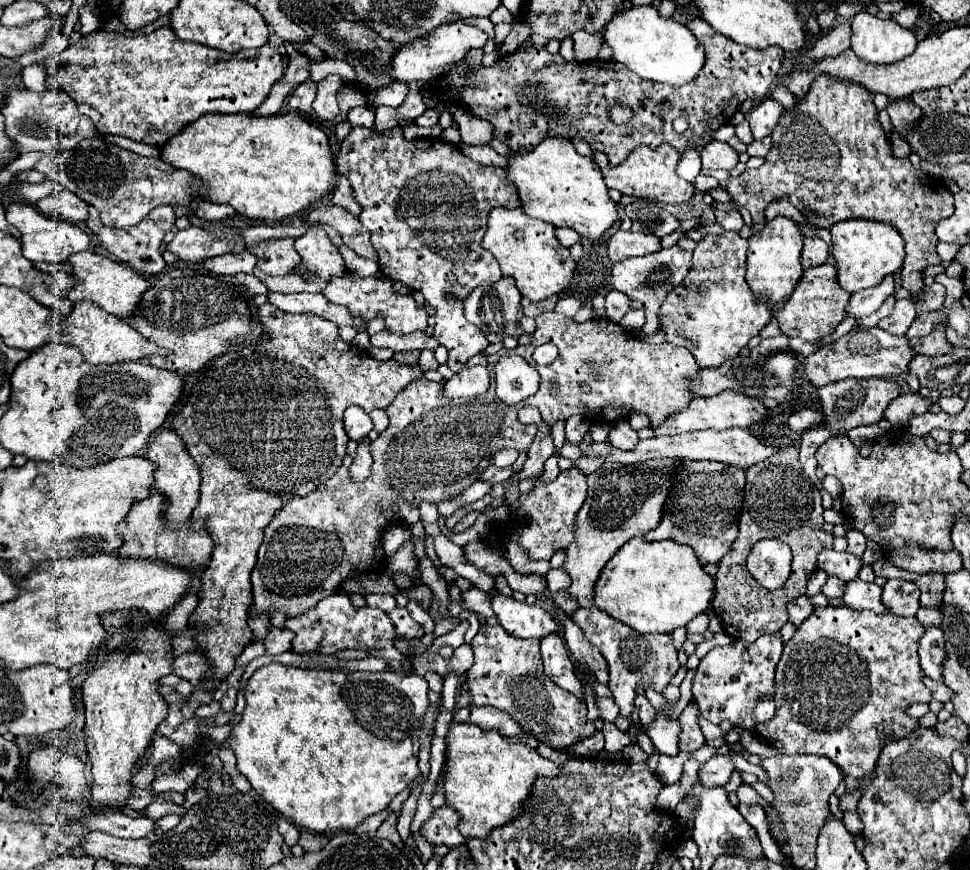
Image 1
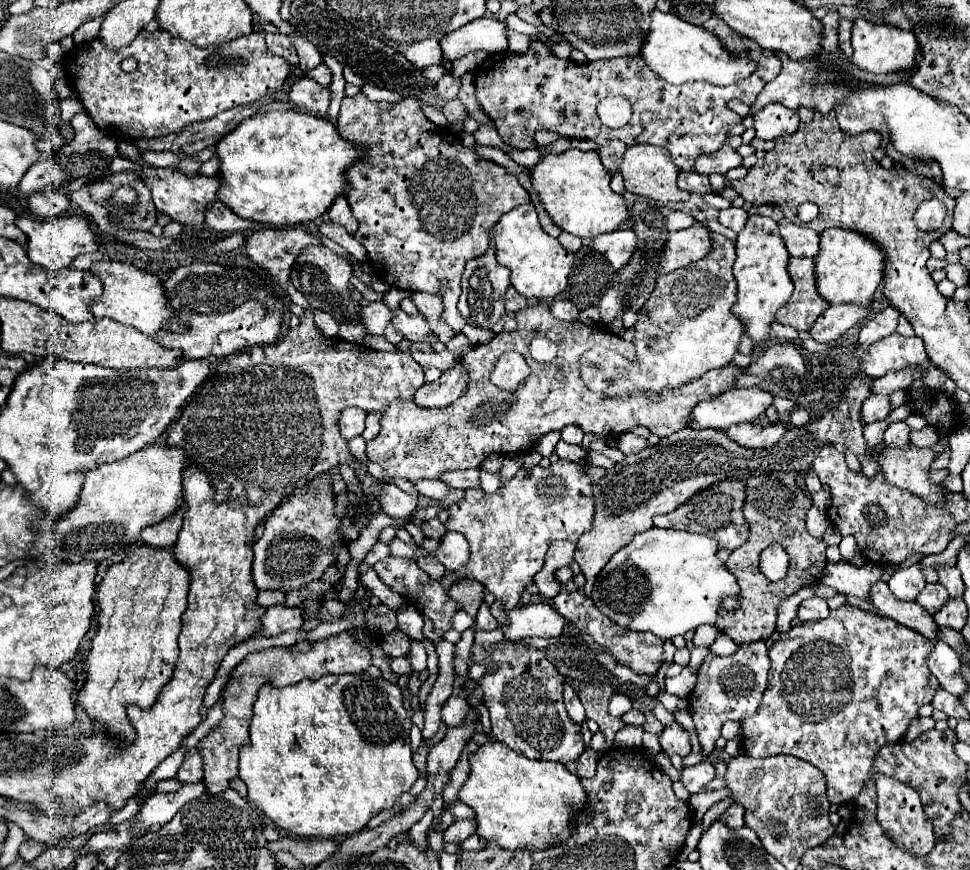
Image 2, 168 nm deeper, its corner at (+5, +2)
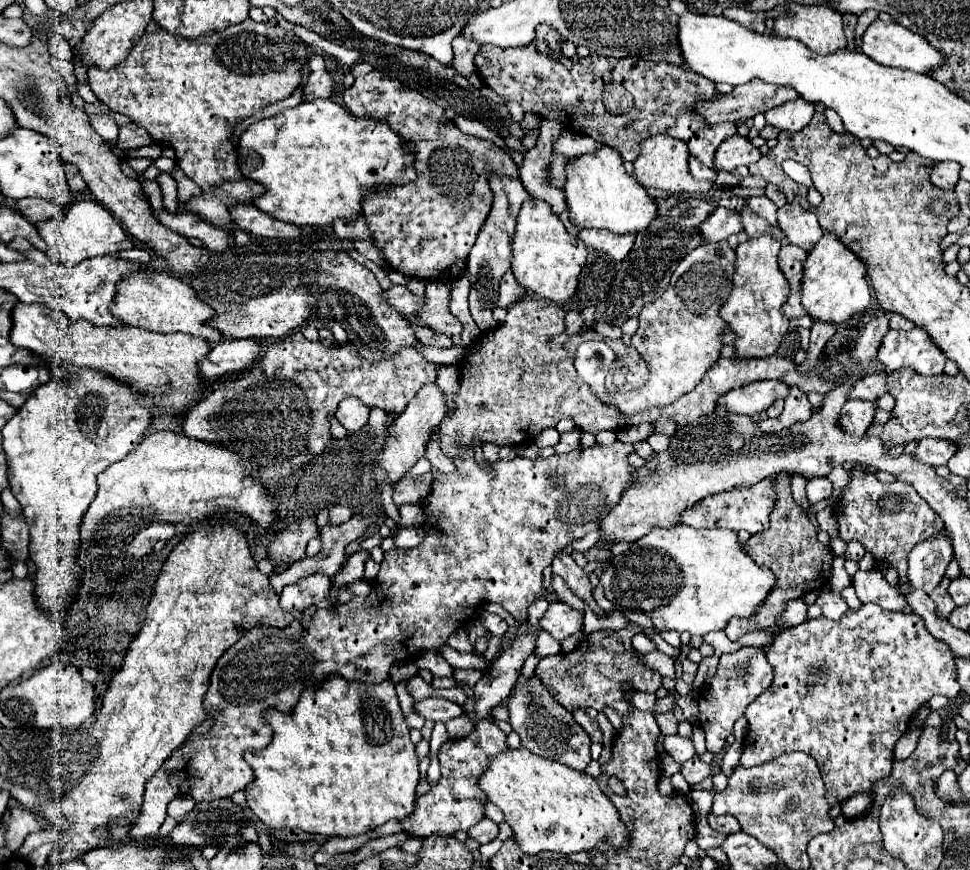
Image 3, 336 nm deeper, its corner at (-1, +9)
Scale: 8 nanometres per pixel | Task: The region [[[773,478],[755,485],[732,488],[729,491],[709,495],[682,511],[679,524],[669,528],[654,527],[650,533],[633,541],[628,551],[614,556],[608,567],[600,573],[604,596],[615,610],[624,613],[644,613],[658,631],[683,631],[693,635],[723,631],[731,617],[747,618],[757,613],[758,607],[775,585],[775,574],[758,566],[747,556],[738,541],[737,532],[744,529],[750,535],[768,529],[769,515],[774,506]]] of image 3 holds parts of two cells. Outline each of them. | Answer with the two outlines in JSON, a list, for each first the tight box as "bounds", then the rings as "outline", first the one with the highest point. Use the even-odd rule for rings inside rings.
[{"bounds":[679,478,774,535],"outline":[[[767,478],[755,485],[732,488],[729,491],[701,499],[692,507],[682,511],[679,515],[679,523],[685,523],[695,529],[721,528],[737,532],[744,529],[750,535],[754,535],[768,529],[774,498],[773,478]]]},{"bounds":[599,523,775,635],"outline":[[[679,523],[669,528],[654,527],[650,533],[633,541],[628,551],[614,556],[608,567],[599,574],[604,596],[615,610],[624,613],[644,613],[658,631],[683,631],[693,635],[723,631],[731,617],[747,618],[757,613],[758,607],[775,585],[775,574],[758,566],[747,556],[738,541],[737,531],[731,529],[695,529]]]}]

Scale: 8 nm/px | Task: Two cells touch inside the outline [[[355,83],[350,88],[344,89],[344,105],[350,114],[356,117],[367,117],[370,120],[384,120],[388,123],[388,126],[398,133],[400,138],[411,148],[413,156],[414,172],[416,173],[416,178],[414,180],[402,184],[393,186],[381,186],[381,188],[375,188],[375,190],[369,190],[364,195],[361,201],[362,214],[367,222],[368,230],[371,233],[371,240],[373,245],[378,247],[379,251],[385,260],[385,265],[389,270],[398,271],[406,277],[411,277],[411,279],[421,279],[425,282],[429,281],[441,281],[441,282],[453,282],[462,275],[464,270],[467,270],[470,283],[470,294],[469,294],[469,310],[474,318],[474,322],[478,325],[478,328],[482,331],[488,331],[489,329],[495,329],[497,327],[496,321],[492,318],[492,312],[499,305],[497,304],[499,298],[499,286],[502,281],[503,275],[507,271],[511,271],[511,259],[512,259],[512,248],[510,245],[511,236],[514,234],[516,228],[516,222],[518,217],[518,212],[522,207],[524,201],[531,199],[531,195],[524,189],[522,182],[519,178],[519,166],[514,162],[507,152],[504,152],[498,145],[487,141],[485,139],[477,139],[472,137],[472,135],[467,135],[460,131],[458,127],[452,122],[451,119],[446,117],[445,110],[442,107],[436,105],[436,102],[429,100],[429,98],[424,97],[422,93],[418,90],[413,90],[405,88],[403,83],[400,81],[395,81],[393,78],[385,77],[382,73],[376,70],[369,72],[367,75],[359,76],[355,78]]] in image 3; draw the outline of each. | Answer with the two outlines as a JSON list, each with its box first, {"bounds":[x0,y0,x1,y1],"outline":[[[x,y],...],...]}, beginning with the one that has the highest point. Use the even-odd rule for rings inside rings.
[{"bounds":[344,70,519,282],"outline":[[[376,70],[369,72],[367,75],[359,76],[355,78],[355,83],[350,88],[344,89],[344,105],[350,114],[355,115],[356,117],[367,117],[370,120],[384,120],[388,123],[388,126],[395,130],[395,133],[398,133],[400,138],[411,148],[413,156],[413,165],[414,172],[416,173],[416,178],[414,180],[402,184],[402,185],[393,185],[393,186],[381,186],[381,188],[375,188],[375,190],[369,190],[364,195],[363,200],[361,201],[362,214],[365,217],[367,222],[368,230],[371,233],[371,240],[373,245],[378,247],[379,251],[382,252],[382,255],[385,260],[385,265],[389,270],[398,271],[406,277],[411,277],[411,279],[421,279],[425,282],[429,281],[441,281],[441,282],[453,282],[462,275],[464,270],[467,270],[467,257],[474,246],[474,243],[477,239],[478,233],[482,230],[484,223],[488,214],[490,214],[491,205],[494,199],[494,192],[490,189],[489,178],[490,175],[501,175],[502,177],[508,177],[510,179],[519,178],[519,166],[514,162],[510,155],[507,155],[507,152],[504,152],[498,145],[487,141],[485,139],[477,139],[472,137],[472,135],[467,135],[460,131],[458,127],[452,122],[451,119],[446,117],[445,110],[442,107],[436,105],[436,102],[429,100],[429,98],[424,97],[422,93],[419,93],[418,90],[413,90],[405,88],[403,83],[400,81],[395,81],[393,78],[385,77],[382,73],[379,73]]]},{"bounds":[467,174,531,332],"outline":[[[493,174],[490,175],[489,183],[491,191],[494,192],[490,214],[467,257],[467,273],[470,283],[469,310],[482,332],[497,327],[496,321],[492,318],[492,312],[499,306],[497,302],[502,277],[512,269],[511,236],[516,228],[520,208],[524,201],[531,199],[531,195],[522,186],[520,178],[510,179]]]}]

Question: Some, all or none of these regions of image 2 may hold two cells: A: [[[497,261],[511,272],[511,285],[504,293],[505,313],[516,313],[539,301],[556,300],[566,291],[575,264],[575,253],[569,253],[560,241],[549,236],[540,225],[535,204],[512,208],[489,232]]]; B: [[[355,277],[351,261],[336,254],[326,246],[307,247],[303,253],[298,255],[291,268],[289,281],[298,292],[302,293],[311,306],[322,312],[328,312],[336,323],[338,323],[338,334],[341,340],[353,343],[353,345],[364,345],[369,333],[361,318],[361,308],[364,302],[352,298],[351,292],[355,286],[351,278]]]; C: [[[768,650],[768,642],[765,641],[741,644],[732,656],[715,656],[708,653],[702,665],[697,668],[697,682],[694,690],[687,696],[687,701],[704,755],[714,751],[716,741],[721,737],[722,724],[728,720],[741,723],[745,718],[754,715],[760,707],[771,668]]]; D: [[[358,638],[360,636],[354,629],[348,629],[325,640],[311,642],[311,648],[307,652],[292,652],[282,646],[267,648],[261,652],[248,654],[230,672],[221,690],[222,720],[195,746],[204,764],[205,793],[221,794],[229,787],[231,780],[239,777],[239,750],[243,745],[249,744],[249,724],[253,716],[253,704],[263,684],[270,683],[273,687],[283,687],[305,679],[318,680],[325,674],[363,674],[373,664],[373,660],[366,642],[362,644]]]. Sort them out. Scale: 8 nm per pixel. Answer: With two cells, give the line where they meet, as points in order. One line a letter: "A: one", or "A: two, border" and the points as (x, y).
A: two, border (511, 284), (521, 295), (533, 297), (538, 301)
B: one
C: one
D: one

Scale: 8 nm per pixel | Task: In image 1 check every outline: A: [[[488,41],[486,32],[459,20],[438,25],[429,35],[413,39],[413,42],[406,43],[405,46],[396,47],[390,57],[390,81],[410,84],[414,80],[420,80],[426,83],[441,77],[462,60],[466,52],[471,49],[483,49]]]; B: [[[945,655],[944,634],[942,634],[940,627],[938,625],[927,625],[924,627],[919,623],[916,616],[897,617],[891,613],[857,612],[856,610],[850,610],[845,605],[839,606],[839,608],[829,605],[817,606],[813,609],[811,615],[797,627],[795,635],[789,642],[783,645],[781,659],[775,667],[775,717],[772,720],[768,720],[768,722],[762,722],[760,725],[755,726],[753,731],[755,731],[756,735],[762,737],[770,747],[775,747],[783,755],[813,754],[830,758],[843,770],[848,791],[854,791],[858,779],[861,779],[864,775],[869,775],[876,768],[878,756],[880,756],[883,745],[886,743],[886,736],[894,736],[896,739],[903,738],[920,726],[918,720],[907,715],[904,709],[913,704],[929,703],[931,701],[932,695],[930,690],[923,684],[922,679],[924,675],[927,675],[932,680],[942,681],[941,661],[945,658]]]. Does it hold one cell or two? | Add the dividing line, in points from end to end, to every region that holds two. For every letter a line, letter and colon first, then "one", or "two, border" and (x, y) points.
A: one
B: two, border (924, 627), (917, 648), (919, 665), (924, 674)

